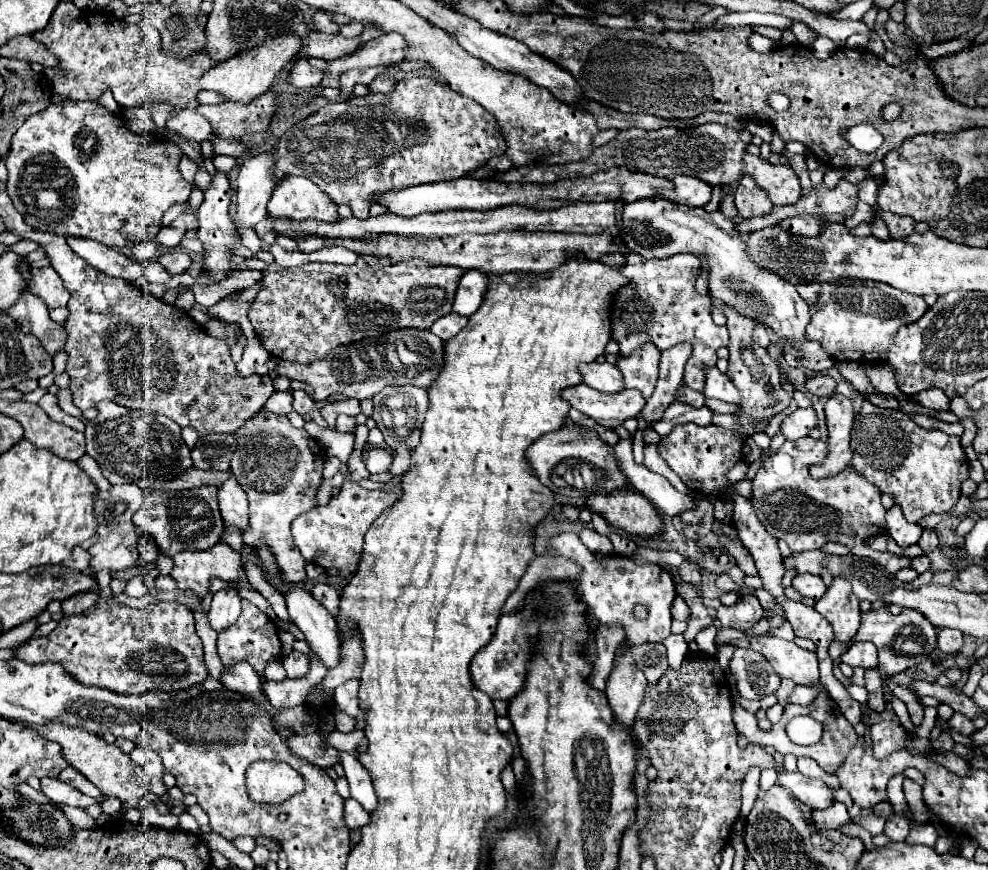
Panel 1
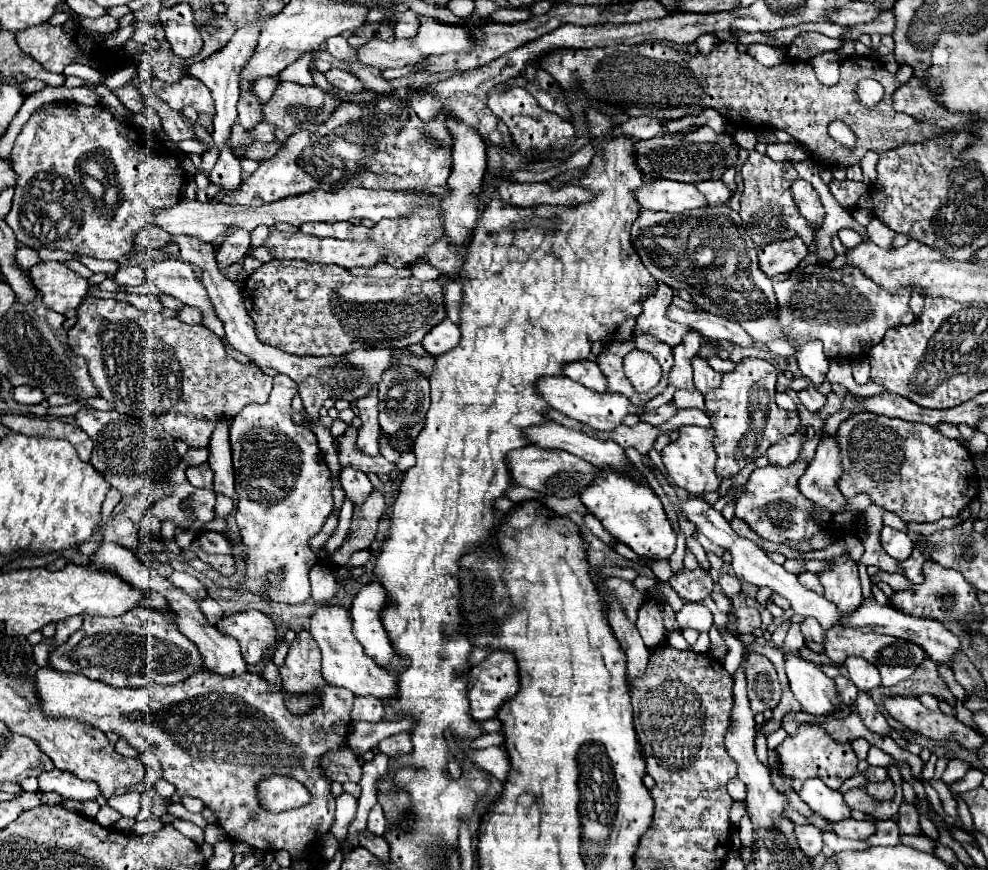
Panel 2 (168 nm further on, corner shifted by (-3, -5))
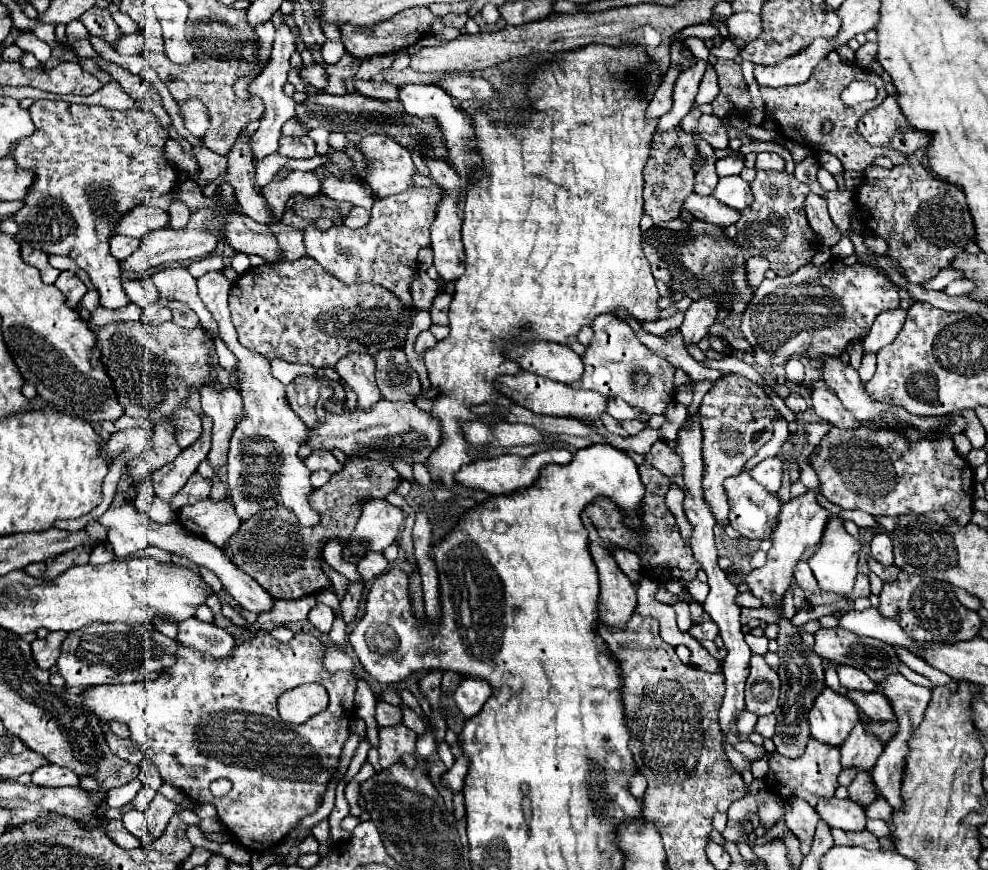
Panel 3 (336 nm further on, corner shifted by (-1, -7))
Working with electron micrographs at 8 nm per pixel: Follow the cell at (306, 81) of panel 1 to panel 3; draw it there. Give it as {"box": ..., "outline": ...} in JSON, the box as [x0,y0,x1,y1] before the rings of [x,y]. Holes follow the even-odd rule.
{"box":[356,80,400,100],"outline":[[[356,80],[356,92],[370,96],[370,98],[380,98],[380,100],[398,100],[400,88],[388,84],[388,82],[372,82],[372,80]]]}

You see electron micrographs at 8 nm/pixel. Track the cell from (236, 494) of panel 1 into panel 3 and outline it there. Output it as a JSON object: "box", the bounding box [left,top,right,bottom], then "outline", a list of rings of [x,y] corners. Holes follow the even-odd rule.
{"box":[200,386,242,466],"outline":[[[200,386],[202,410],[214,422],[212,428],[212,450],[208,460],[212,466],[224,466],[228,456],[230,436],[234,432],[234,420],[242,412],[240,392],[234,388],[216,388],[216,386]]]}

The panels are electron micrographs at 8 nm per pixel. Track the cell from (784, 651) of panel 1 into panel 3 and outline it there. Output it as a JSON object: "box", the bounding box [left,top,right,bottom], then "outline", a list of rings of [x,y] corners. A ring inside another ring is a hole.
{"box":[808,688,860,748],"outline":[[[824,688],[816,698],[808,720],[814,740],[838,748],[844,744],[850,730],[860,722],[860,714],[854,702],[830,688]]]}

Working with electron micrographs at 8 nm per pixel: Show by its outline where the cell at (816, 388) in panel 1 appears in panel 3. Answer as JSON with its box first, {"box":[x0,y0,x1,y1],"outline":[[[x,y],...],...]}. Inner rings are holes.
{"box":[784,394,806,414],"outline":[[[790,394],[788,398],[784,398],[784,402],[786,402],[786,406],[792,410],[792,412],[796,412],[796,414],[802,414],[802,412],[806,412],[806,400],[800,396],[800,394]]]}

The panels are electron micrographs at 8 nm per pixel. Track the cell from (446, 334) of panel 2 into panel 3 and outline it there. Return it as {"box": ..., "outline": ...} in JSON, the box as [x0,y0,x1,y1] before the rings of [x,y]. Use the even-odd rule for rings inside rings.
{"box":[414,330,438,356],"outline":[[[424,330],[424,332],[418,334],[418,338],[416,338],[416,342],[414,342],[414,352],[422,356],[426,350],[430,350],[432,346],[436,346],[436,342],[438,342],[438,340],[432,336],[432,332],[430,332],[430,330]]]}

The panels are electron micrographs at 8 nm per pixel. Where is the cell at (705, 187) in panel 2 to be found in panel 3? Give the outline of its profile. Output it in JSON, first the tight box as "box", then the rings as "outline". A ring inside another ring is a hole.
{"box":[712,176,754,210],"outline":[[[740,176],[720,178],[712,196],[718,198],[722,204],[726,204],[730,208],[736,208],[736,210],[744,210],[754,202],[750,184],[744,182]]]}

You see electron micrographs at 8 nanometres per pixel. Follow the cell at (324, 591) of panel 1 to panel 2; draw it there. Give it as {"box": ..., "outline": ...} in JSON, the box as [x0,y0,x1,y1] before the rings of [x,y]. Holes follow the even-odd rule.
{"box":[310,604,394,696],"outline":[[[320,604],[310,620],[310,634],[322,652],[322,674],[330,686],[348,688],[356,696],[390,696],[394,692],[394,676],[366,656],[362,644],[352,634],[350,610],[342,604]]]}

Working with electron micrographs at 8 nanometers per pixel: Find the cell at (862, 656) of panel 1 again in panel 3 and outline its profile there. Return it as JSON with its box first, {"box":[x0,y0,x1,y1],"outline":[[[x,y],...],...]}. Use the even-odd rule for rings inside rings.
{"box":[836,666,877,692],"outline":[[[838,666],[836,670],[838,670],[840,684],[842,684],[846,690],[872,692],[877,689],[876,682],[872,682],[862,670],[856,670],[856,668],[852,668],[852,666]]]}

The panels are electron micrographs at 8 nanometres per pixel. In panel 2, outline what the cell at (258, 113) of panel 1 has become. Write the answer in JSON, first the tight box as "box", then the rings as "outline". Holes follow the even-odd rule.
{"box":[262,82,340,142],"outline":[[[282,82],[274,90],[272,98],[266,104],[262,104],[262,122],[268,122],[268,124],[276,126],[276,138],[280,142],[284,142],[288,136],[292,136],[300,128],[314,130],[318,124],[326,122],[326,116],[330,116],[330,112],[338,104],[340,102],[332,94],[326,94],[316,86],[302,86],[302,84],[296,84],[296,82]]]}

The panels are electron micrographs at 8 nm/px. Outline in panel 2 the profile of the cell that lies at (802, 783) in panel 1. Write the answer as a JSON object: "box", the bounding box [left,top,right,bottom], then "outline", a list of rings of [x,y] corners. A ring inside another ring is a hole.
{"box":[798,778,850,820],"outline":[[[810,778],[802,784],[802,790],[798,792],[800,798],[820,816],[828,820],[844,820],[850,818],[850,808],[846,808],[846,802],[840,792],[828,788],[822,780]]]}

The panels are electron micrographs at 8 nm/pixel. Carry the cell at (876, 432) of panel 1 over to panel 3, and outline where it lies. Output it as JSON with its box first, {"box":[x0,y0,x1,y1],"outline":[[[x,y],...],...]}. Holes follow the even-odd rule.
{"box":[810,428,972,526],"outline":[[[832,428],[822,440],[818,452],[810,458],[810,466],[816,470],[820,480],[822,496],[842,506],[844,510],[862,510],[872,516],[900,516],[900,514],[924,514],[934,510],[948,512],[960,526],[966,526],[972,516],[972,466],[954,450],[950,436],[940,442],[914,442],[910,444],[900,434],[890,430],[838,430]]]}

